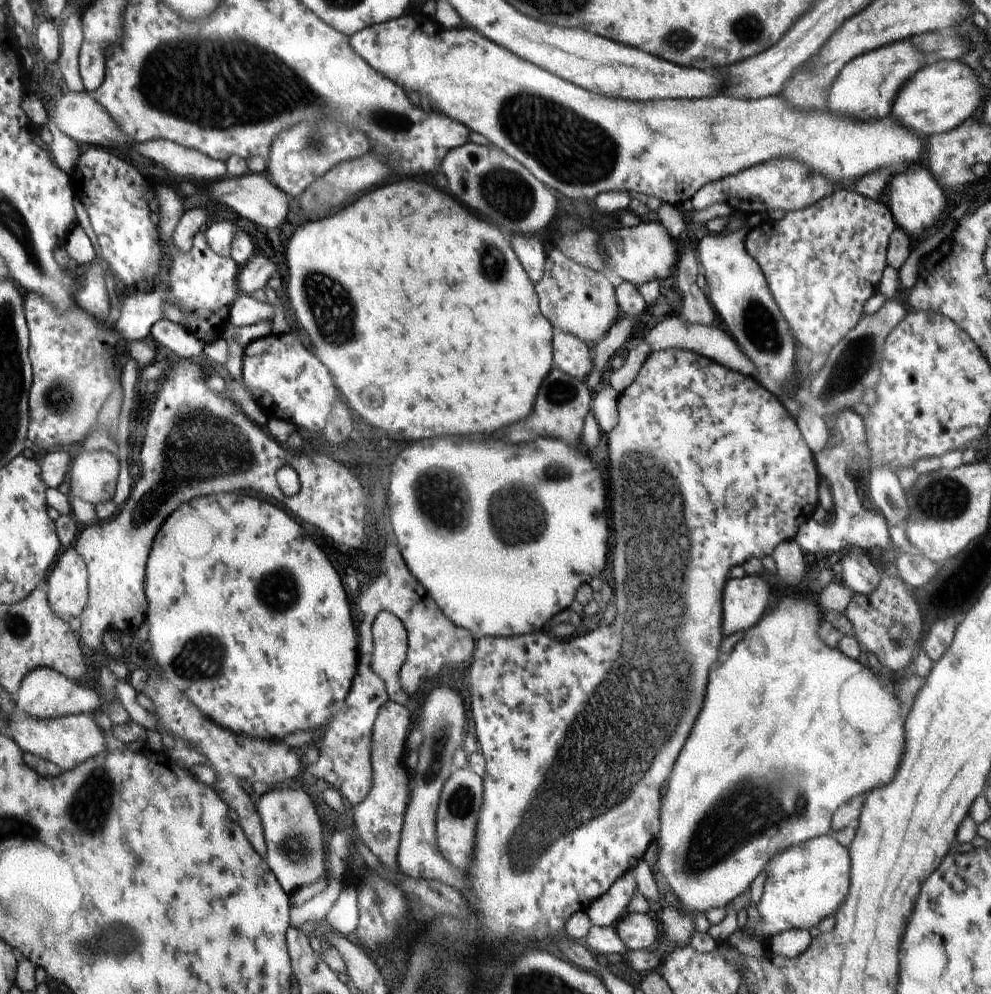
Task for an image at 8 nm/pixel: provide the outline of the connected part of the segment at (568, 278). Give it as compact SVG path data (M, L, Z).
M558 247L546 257L545 271L535 283L540 312L554 329L573 334L582 342L598 342L620 319L615 297L616 280L582 266L568 258Z

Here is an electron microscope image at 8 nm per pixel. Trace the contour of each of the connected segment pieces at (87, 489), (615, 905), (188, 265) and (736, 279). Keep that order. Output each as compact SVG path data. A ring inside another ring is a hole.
M73 450L68 481L74 496L96 506L98 502L112 500L120 465L108 451Z
M634 869L627 870L608 889L585 910L591 923L599 927L614 926L626 912L626 907L636 890L637 882Z
M201 229L194 237L192 252L174 254L169 265L169 290L175 296L185 318L180 323L188 332L199 338L204 345L220 339L223 326L228 323L229 310L238 296L238 264L231 257L218 256L207 245L206 231Z
M743 214L741 219L746 223L745 228L727 236L711 234L708 238L700 241L696 255L710 287L710 300L714 304L715 312L721 315L722 322L728 326L730 334L738 343L741 351L753 362L759 374L759 383L773 395L779 396L780 393L783 393L784 381L792 375L792 370L794 370L794 337L770 292L760 265L751 257L751 254L746 252L743 242L750 227L747 216Z

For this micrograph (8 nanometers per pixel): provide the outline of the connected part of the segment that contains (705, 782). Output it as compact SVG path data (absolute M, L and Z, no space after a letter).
M797 593L796 597L782 596L782 598L772 600L770 608L765 610L761 619L753 627L746 629L742 638L735 644L730 652L730 658L718 666L718 670L710 670L708 678L708 688L706 688L706 698L704 706L700 710L698 720L694 722L694 728L690 733L690 738L686 739L672 772L668 777L666 796L661 800L660 807L660 830L657 834L657 864L667 888L671 894L676 894L680 904L684 906L685 912L674 906L664 906L659 914L659 922L662 924L662 938L659 944L651 949L630 950L623 955L622 962L626 963L634 972L648 972L659 970L662 965L662 953L670 944L674 947L685 947L689 945L692 933L695 931L692 916L690 913L702 912L706 914L710 908L725 908L741 894L745 894L750 883L763 871L767 862L779 852L791 846L802 845L810 839L828 835L831 831L831 820L833 814L843 804L846 804L854 797L866 795L878 786L886 786L898 770L898 764L902 760L902 750L904 750L904 722L906 718L906 708L902 708L899 698L896 696L895 688L890 689L883 686L877 673L871 668L867 668L859 661L848 658L836 648L829 647L820 639L818 629L820 628L819 605Z

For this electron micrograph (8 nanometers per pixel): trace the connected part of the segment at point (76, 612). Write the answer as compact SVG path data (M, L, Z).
M72 544L58 556L47 580L48 604L57 617L68 622L80 616L89 597L87 580L86 561Z

